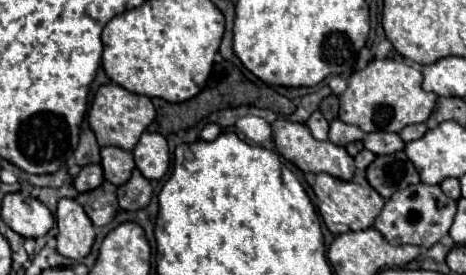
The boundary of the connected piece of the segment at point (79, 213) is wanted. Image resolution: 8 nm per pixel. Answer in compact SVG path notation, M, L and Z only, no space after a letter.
M61 199L57 207L57 253L69 259L89 255L95 241L95 229L83 207L75 199Z

